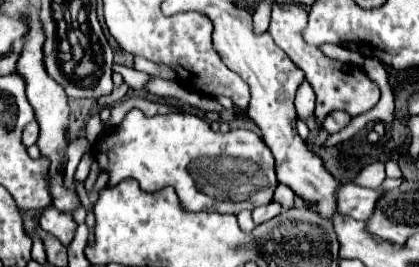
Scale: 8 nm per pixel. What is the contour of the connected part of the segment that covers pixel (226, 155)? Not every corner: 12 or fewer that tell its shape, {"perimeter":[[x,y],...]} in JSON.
{"perimeter":[[130,109],[92,153],[108,187],[172,185],[190,213],[270,203],[274,157],[246,129]]}

